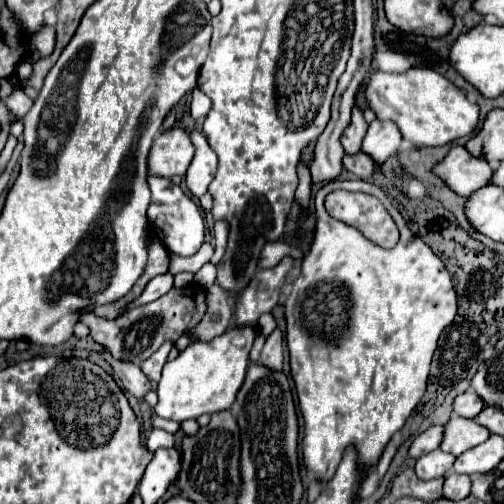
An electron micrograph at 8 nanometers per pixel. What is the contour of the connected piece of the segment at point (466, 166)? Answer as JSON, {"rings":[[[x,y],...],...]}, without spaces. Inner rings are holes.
{"rings":[[[451,147],[443,161],[433,165],[433,175],[437,175],[453,193],[465,197],[489,183],[491,167],[485,159],[473,157],[465,147]]]}

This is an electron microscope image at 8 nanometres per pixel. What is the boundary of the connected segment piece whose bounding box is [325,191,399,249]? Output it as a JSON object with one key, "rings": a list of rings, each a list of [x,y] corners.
{"rings":[[[333,191],[325,199],[325,209],[331,217],[357,227],[367,239],[381,247],[395,247],[399,229],[387,209],[373,197],[353,191]]]}

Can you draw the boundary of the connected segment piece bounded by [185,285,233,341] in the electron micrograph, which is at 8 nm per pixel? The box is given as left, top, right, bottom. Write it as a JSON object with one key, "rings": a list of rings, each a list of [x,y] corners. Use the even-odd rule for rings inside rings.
{"rings":[[[213,285],[207,289],[207,313],[193,329],[185,331],[193,341],[211,341],[213,337],[221,335],[229,329],[233,317],[231,295],[223,291],[223,287]]]}

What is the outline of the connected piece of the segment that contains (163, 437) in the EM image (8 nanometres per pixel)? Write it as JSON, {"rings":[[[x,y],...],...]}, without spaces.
{"rings":[[[153,429],[151,435],[147,437],[147,449],[155,451],[157,447],[173,447],[175,445],[175,437],[171,433],[165,433],[161,429]]]}

